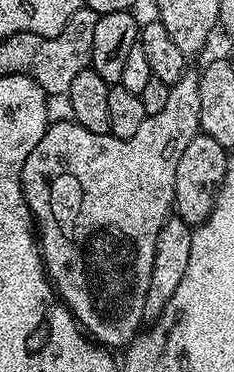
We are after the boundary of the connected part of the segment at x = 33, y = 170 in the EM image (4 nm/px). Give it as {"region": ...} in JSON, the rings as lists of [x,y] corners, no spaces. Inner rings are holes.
{"region":[[[189,69],[170,86],[163,109],[147,115],[133,137],[121,140],[111,134],[91,133],[91,129],[83,129],[72,121],[53,121],[39,145],[35,145],[25,159],[21,188],[39,228],[45,272],[61,302],[82,328],[106,349],[128,347],[142,328],[141,315],[145,311],[151,265],[155,261],[155,241],[175,207],[175,169],[179,166],[179,157],[183,157],[183,149],[191,145],[200,131],[199,75],[196,70]]]}

